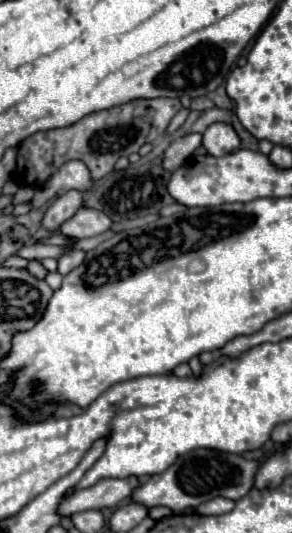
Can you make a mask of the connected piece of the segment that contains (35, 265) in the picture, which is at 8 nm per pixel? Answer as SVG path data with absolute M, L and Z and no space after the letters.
M28 260L28 264L24 266L24 270L26 270L30 276L38 278L38 280L44 280L46 274L48 274L48 270L42 266L40 260Z

